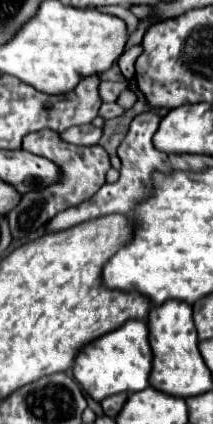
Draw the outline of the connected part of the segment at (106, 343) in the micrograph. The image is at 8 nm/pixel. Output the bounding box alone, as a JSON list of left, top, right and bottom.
[73,320,151,402]

